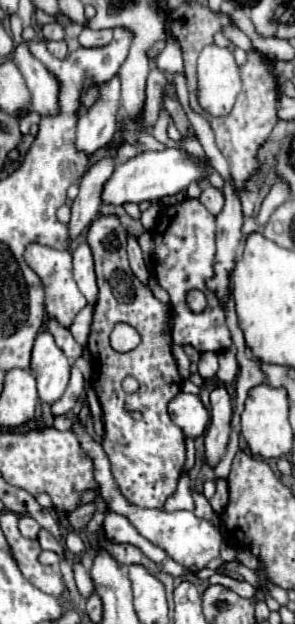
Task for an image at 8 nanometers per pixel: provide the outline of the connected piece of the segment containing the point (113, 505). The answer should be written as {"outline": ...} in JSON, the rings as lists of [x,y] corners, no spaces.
{"outline":[[[74,422],[74,428],[72,428],[78,436],[80,436],[80,442],[82,442],[82,448],[88,452],[88,456],[94,460],[94,468],[96,468],[96,480],[100,484],[100,490],[102,490],[102,496],[104,500],[108,502],[108,510],[110,512],[118,512],[122,516],[126,516],[132,526],[146,538],[150,540],[152,544],[160,546],[162,550],[166,550],[166,554],[184,564],[186,568],[190,568],[192,572],[208,566],[208,562],[216,556],[220,556],[220,544],[222,544],[222,534],[220,530],[216,530],[210,522],[194,516],[194,512],[186,512],[186,510],[178,510],[178,512],[164,512],[164,510],[148,510],[148,508],[138,508],[134,504],[130,504],[118,490],[112,474],[110,474],[110,462],[108,462],[108,456],[102,448],[100,442],[96,442],[84,426],[80,426],[78,422]]]}

